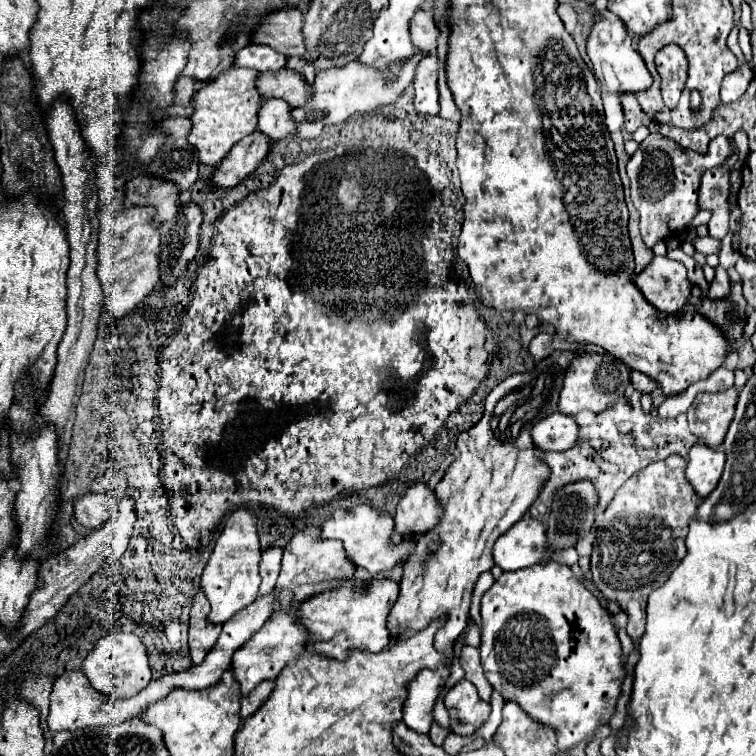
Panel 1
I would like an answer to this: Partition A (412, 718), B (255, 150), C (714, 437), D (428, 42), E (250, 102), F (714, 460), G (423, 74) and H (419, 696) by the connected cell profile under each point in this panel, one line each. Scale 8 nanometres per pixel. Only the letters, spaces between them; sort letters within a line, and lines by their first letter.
A H
B
C
D
E
F
G

